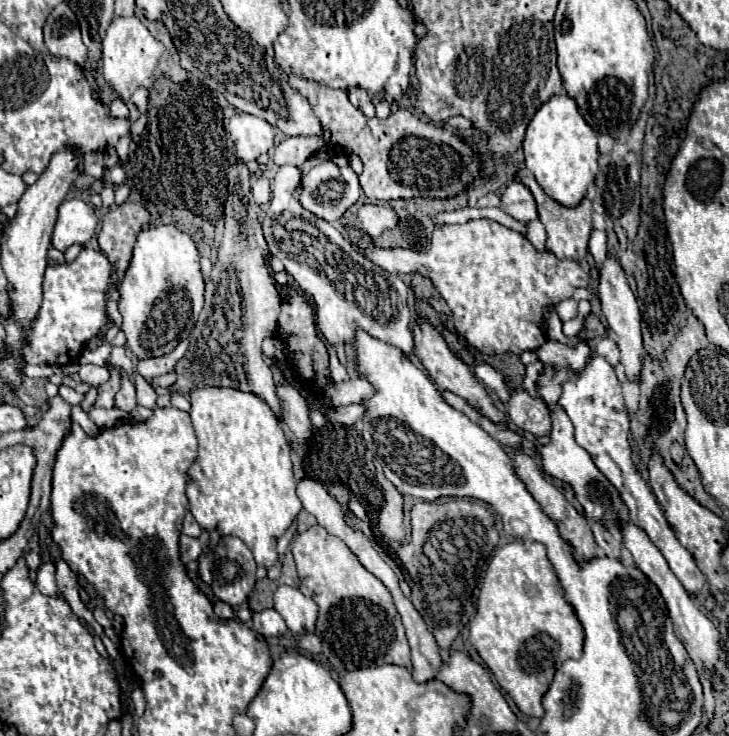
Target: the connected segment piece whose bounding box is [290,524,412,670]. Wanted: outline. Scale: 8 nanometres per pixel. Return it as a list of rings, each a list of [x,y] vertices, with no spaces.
[[[320,524],[298,534],[290,548],[300,576],[300,590],[320,606],[316,636],[322,640],[324,654],[328,658],[332,658],[332,652],[340,656],[346,670],[376,664],[398,664],[410,670],[410,648],[392,596],[388,588],[356,560],[352,550]]]

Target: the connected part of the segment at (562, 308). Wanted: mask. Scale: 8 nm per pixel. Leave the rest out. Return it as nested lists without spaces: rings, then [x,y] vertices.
[[[566,298],[566,300],[562,300],[562,302],[556,306],[556,312],[558,312],[560,320],[572,320],[572,318],[576,318],[576,308],[578,308],[576,300]]]

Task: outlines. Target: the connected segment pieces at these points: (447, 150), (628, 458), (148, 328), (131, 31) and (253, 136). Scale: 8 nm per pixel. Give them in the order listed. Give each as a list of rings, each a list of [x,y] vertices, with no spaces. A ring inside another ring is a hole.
[[[290,76],[288,84],[292,88],[296,88],[296,92],[300,92],[312,106],[316,118],[320,120],[322,130],[328,128],[330,132],[330,140],[326,142],[324,136],[286,136],[284,140],[278,142],[276,150],[274,150],[274,164],[276,166],[284,166],[284,164],[294,164],[294,166],[302,166],[302,162],[306,162],[312,154],[316,154],[320,148],[324,148],[326,144],[330,148],[334,148],[336,152],[344,152],[346,156],[356,154],[362,164],[364,164],[364,172],[362,172],[362,190],[366,194],[366,198],[370,202],[374,200],[398,200],[398,198],[414,198],[414,196],[430,196],[430,198],[450,198],[456,196],[462,188],[466,188],[480,170],[480,162],[476,158],[476,154],[472,152],[472,148],[456,134],[442,130],[440,126],[434,124],[426,124],[420,122],[416,116],[412,116],[412,112],[408,112],[406,108],[396,108],[392,110],[392,114],[386,120],[378,120],[378,118],[364,118],[364,114],[354,108],[348,100],[348,94],[342,90],[334,90],[304,78],[296,78]]]
[[[592,356],[588,360],[586,368],[562,386],[560,408],[564,408],[570,422],[574,424],[576,442],[592,456],[598,470],[618,488],[624,504],[630,510],[630,522],[646,532],[646,536],[662,552],[662,556],[666,558],[670,570],[682,582],[686,592],[698,594],[704,588],[706,580],[704,580],[702,572],[698,570],[692,554],[674,536],[672,528],[668,526],[668,522],[666,522],[666,518],[660,510],[660,504],[656,502],[656,496],[650,492],[646,480],[636,470],[636,464],[632,460],[630,420],[628,420],[628,414],[626,414],[626,408],[624,408],[622,384],[618,380],[614,368],[602,356]]]
[[[176,222],[154,224],[144,228],[134,244],[132,260],[120,282],[120,314],[124,318],[122,330],[126,334],[126,344],[132,348],[136,358],[164,356],[176,348],[176,344],[190,336],[198,314],[204,306],[204,276],[200,270],[200,252],[190,232],[182,230]]]
[[[136,16],[114,18],[104,40],[102,40],[102,74],[104,74],[104,80],[110,84],[110,88],[124,102],[128,102],[136,88],[148,88],[154,82],[162,54],[164,54],[162,42],[158,42]]]
[[[236,114],[228,123],[229,141],[240,162],[252,162],[274,146],[272,126],[252,114]]]

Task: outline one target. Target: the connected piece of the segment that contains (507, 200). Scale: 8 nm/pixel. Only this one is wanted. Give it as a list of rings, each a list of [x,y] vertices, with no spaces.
[[[516,178],[508,184],[508,188],[502,194],[502,206],[500,206],[506,214],[510,214],[512,218],[516,218],[518,222],[530,222],[538,218],[538,210],[536,210],[536,200],[532,196],[532,192]]]

